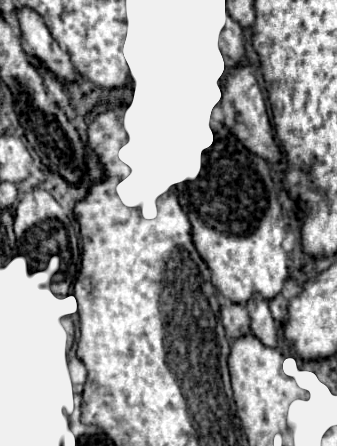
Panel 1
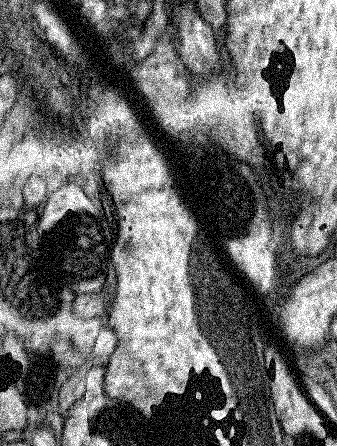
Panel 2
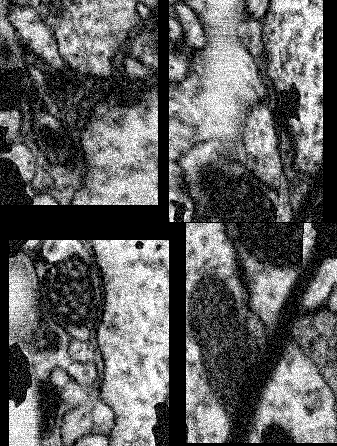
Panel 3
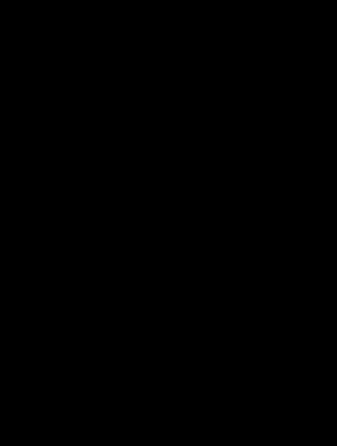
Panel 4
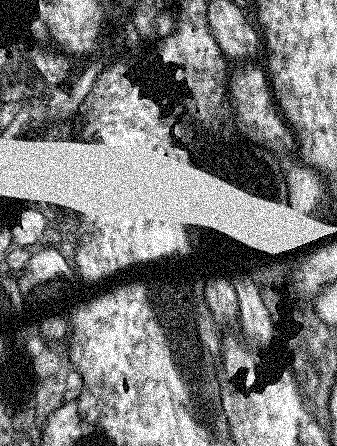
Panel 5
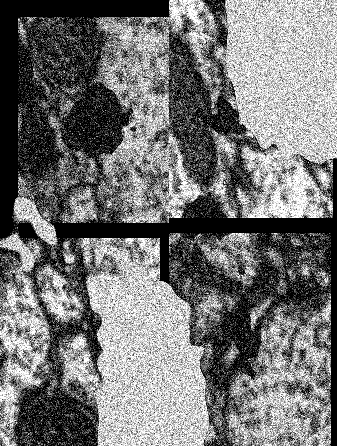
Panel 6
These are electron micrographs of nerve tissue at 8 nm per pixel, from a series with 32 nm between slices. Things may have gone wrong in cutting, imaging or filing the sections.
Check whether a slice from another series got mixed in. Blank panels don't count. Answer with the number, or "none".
none

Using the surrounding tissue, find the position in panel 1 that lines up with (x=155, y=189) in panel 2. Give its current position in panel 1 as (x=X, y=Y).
(x=121, y=223)

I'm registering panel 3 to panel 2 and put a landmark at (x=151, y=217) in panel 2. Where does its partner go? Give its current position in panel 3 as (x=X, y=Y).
(x=137, y=292)

